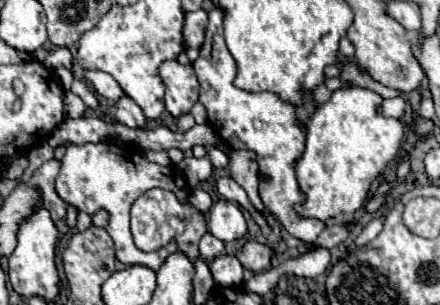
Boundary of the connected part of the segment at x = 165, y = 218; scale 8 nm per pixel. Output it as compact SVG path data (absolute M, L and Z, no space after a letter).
M148 190L144 192L134 204L132 204L132 236L134 236L134 244L144 250L144 252L152 252L152 250L160 250L170 242L176 242L178 250L184 252L184 256L188 256L188 260L196 260L198 258L198 242L200 238L208 232L206 226L206 218L200 210L196 210L192 204L188 202L180 202L176 198L174 192L168 190Z

